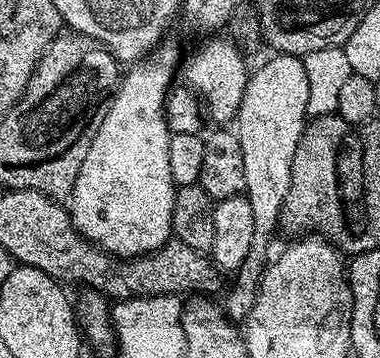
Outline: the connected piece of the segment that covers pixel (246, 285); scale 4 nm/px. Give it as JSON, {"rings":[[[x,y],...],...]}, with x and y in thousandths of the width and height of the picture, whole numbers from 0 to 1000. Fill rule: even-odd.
{"rings":[[[734,145],[713,156],[718,162],[700,165],[676,196],[671,187],[661,198],[626,321],[637,458],[647,458],[642,542],[658,559],[658,584],[668,589],[668,673],[658,682],[647,726],[637,726],[629,754],[618,757],[621,791],[611,813],[605,799],[584,832],[592,877],[624,905],[642,899],[674,846],[684,779],[695,774],[711,732],[705,696],[716,687],[726,628],[734,634],[742,620],[753,536],[763,536],[763,469],[774,458],[774,425],[816,330],[816,232],[805,223],[797,159]]]}

